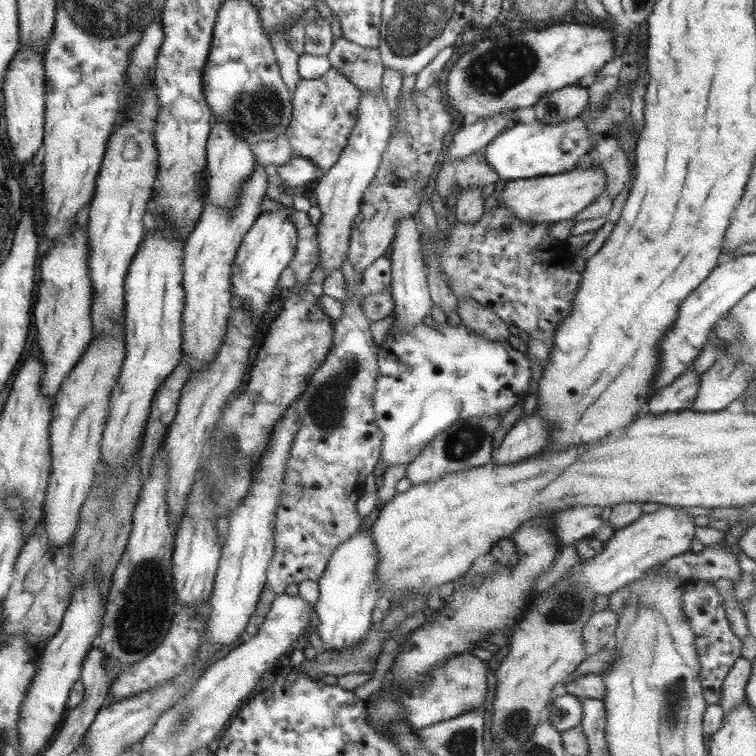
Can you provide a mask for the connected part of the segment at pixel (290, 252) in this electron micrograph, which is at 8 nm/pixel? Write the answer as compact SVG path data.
M281 206L275 212L259 213L255 222L243 235L231 264L231 296L234 305L240 305L251 314L251 318L261 318L272 298L273 289L281 271L288 266L296 251L297 230L287 218L287 208Z

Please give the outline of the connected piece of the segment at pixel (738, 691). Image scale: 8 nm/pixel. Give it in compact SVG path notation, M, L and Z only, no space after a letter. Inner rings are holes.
M739 656L729 669L725 679L723 679L723 687L721 687L721 701L719 706L723 708L723 712L731 712L737 704L743 702L744 688L747 684L751 670L751 663L743 656Z

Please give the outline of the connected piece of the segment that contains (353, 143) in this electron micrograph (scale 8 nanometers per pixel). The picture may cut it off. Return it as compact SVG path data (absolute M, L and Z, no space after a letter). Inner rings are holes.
M361 92L359 104L357 104L357 123L347 138L347 144L339 152L337 162L317 180L314 195L316 206L321 211L321 218L316 226L319 248L318 264L321 265L321 271L325 277L340 270L346 258L351 224L359 212L363 190L373 178L379 166L381 154L390 140L391 107L391 102L385 99L383 92L377 92L377 94Z

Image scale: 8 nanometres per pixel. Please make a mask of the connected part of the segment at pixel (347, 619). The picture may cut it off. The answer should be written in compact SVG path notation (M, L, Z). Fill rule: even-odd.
M370 527L364 530L359 528L354 536L339 544L331 553L323 574L316 580L318 600L312 607L319 620L314 630L325 651L357 646L359 640L367 634L373 607L381 602L381 586L375 580L375 563L377 550L370 540Z

